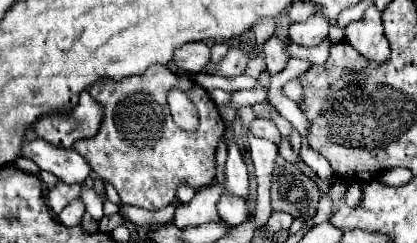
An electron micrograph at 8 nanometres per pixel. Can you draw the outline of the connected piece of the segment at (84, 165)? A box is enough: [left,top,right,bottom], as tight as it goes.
[22,138,92,184]

